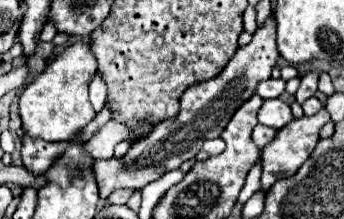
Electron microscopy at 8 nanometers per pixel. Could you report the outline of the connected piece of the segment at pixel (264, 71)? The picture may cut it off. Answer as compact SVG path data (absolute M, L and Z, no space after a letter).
M269 16L253 34L253 40L247 46L239 46L233 54L227 68L207 82L199 82L181 98L181 112L175 118L169 118L153 128L153 132L131 144L125 158L109 158L109 160L95 160L93 172L97 176L99 194L101 198L107 198L117 188L145 188L149 182L157 180L169 170L179 168L185 160L195 158L199 148L209 138L219 138L225 130L225 124L231 120L231 116L239 110L239 104L249 100L255 94L255 84L259 80L271 78L271 70L277 64L279 52L275 44L275 18Z

